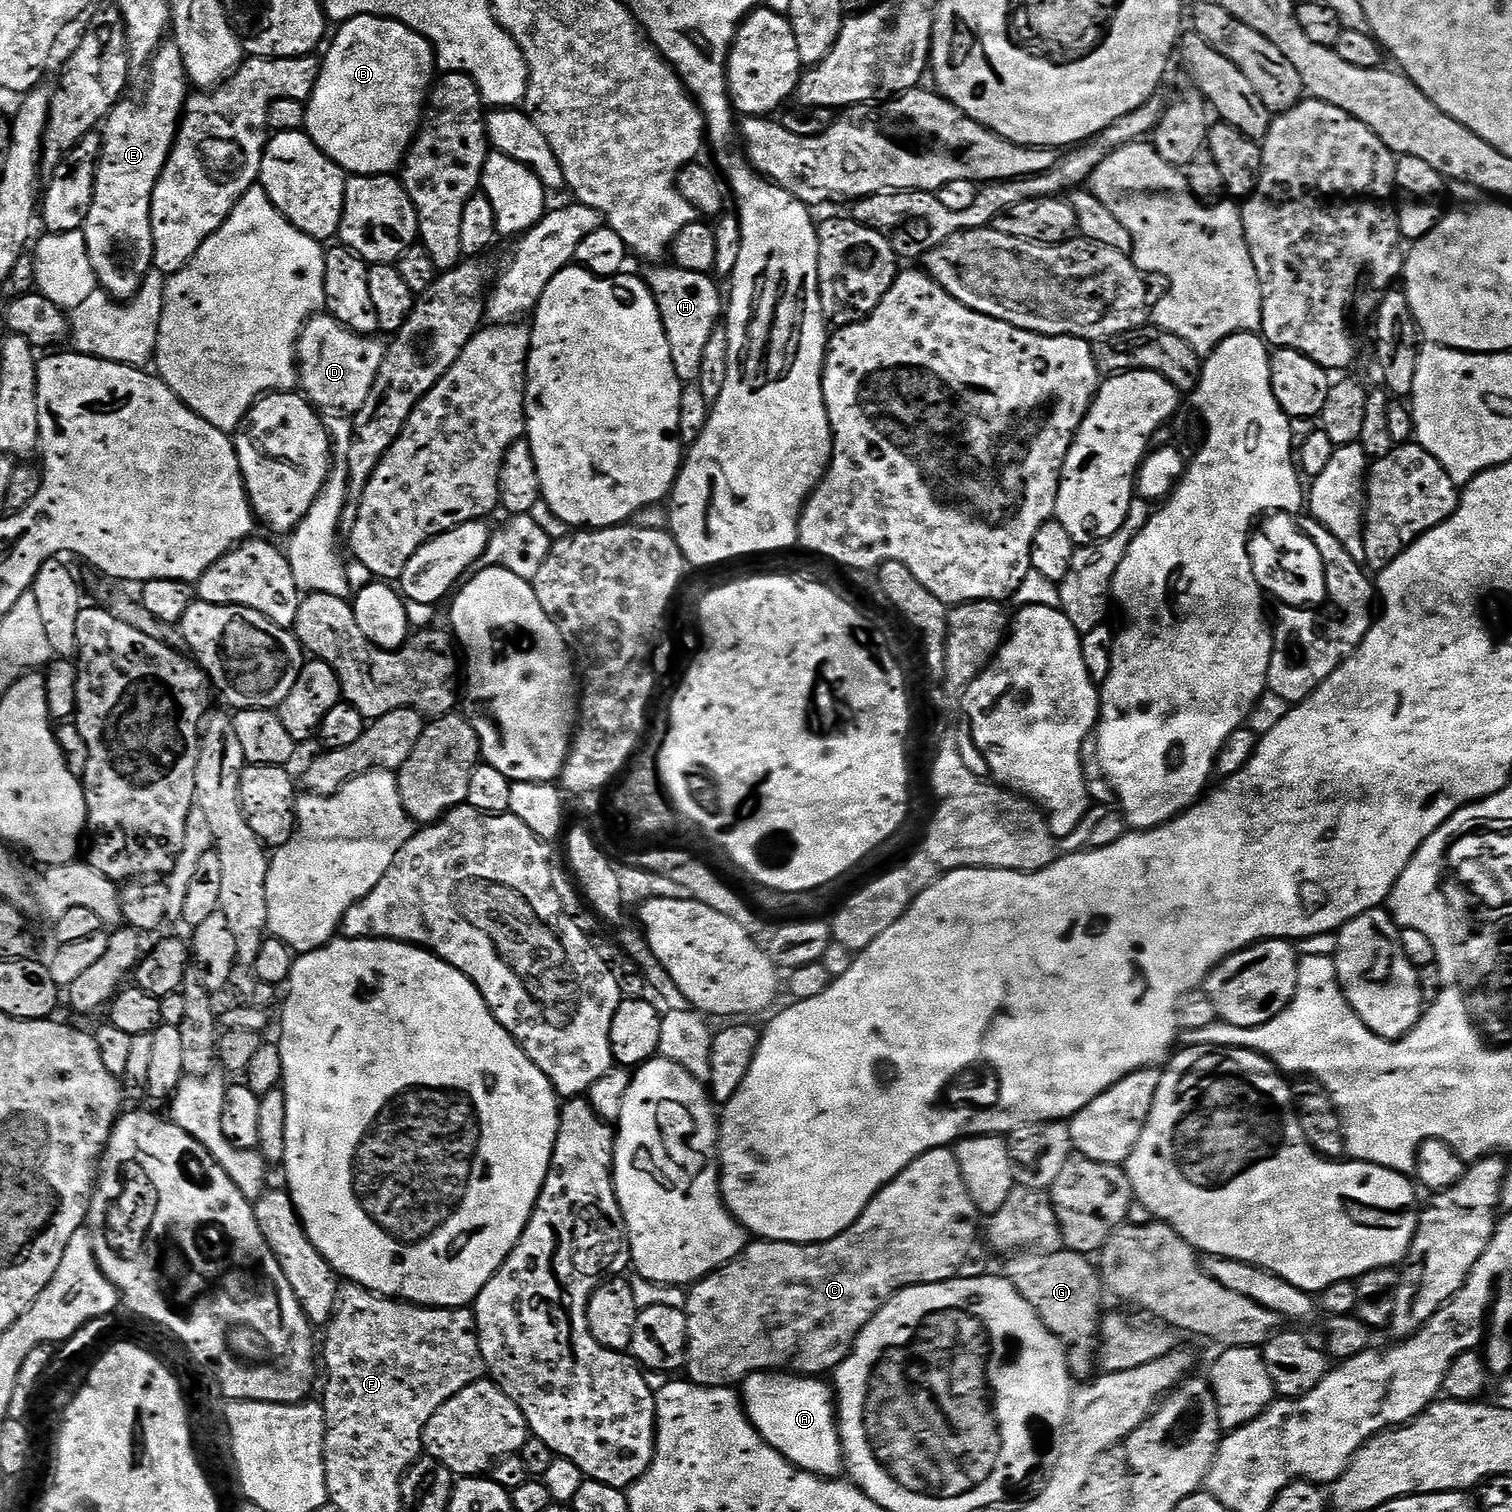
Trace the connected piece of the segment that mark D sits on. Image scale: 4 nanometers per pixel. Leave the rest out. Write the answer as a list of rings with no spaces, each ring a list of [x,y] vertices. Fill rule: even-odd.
[[[317,314],[311,320],[304,323],[304,329],[300,331],[300,341],[296,343],[296,363],[298,365],[298,388],[306,397],[309,404],[317,409],[325,410],[332,414],[354,414],[358,410],[362,410],[362,402],[366,402],[366,398],[370,398],[370,386],[374,386],[374,378],[378,378],[378,370],[382,366],[382,358],[384,357],[385,341],[380,341],[376,336],[359,336],[357,332],[351,332],[346,326],[342,326],[333,316],[327,314]]]

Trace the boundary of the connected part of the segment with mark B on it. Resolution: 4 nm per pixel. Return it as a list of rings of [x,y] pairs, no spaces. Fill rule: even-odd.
[[[355,16],[343,21],[339,25],[336,37],[327,45],[328,53],[320,60],[320,73],[318,82],[314,86],[312,95],[306,101],[306,122],[303,131],[315,142],[321,151],[325,153],[334,163],[344,170],[345,173],[357,176],[386,176],[395,173],[404,163],[404,157],[408,154],[408,149],[412,147],[413,140],[416,139],[417,132],[420,131],[420,122],[424,118],[424,110],[428,102],[428,97],[434,87],[434,81],[438,76],[436,66],[436,51],[432,48],[432,43],[422,34],[410,30],[397,20],[388,20],[384,16]]]

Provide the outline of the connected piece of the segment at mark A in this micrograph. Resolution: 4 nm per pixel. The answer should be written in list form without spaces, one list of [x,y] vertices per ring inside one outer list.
[[[787,1370],[755,1372],[742,1382],[742,1403],[761,1437],[788,1462],[814,1476],[836,1478],[846,1468],[844,1447],[840,1441],[836,1398],[833,1389],[824,1382]]]

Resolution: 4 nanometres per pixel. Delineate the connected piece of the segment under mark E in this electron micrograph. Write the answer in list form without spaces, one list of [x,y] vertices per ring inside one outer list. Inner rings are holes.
[[[175,42],[161,44],[146,69],[146,75],[148,75],[148,89],[137,100],[125,98],[115,104],[107,120],[103,121],[104,145],[96,167],[94,202],[90,206],[90,214],[82,229],[94,266],[97,285],[108,292],[111,299],[121,302],[131,300],[138,294],[143,280],[153,269],[154,234],[150,218],[152,195],[154,186],[166,166],[170,150],[176,145],[176,133],[180,130],[184,106],[190,95],[190,81],[186,74],[186,66],[182,62],[182,50],[178,50]]]

